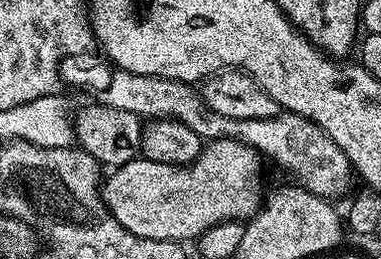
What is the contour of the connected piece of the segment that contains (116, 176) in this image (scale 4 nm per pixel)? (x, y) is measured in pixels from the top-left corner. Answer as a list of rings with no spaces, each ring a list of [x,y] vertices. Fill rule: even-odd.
[[[210,141],[205,144],[204,150],[194,161],[188,164],[161,164],[160,161],[152,161],[143,157],[128,161],[124,165],[113,168],[105,176],[102,184],[102,199],[106,202],[106,207],[116,221],[120,221],[120,225],[124,225],[124,229],[128,229],[128,233],[136,233],[136,237],[148,237],[149,239],[173,239],[175,241],[197,240],[199,235],[204,234],[208,229],[212,229],[212,225],[223,223],[224,221],[232,221],[233,219],[242,221],[247,217],[253,216],[256,209],[261,208],[264,202],[264,191],[262,195],[262,163],[261,158],[256,157],[255,152],[247,148],[245,143],[237,141]]]

